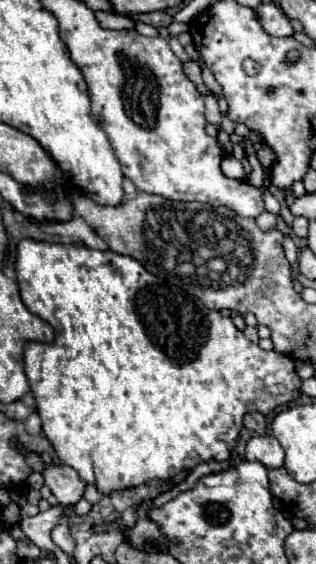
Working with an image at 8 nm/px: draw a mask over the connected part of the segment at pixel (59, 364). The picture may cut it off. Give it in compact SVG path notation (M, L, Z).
M24 238L18 244L16 254L16 280L20 286L20 296L26 308L52 324L56 338L52 344L44 342L26 342L24 346L24 364L26 376L32 388L32 394L38 404L38 414L42 418L42 430L46 438L52 442L58 458L62 464L72 466L78 470L80 478L86 484L94 484L102 494L112 494L120 488L140 486L148 480L168 480L170 476L192 470L200 462L206 460L226 460L230 458L230 450L234 448L242 418L248 412L262 412L268 414L276 406L288 404L288 400L300 396L300 378L294 372L294 362L286 356L276 352L266 352L258 344L250 342L232 322L232 318L222 316L218 310L208 310L200 300L182 294L182 288L162 282L158 276L150 274L138 260L126 254L116 254L112 250L92 250L80 244L52 244L52 242L38 242L32 238Z

